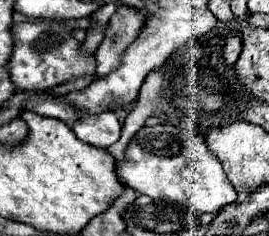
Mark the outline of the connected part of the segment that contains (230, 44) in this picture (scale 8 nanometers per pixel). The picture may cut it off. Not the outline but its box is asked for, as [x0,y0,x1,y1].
[223,36,241,64]

